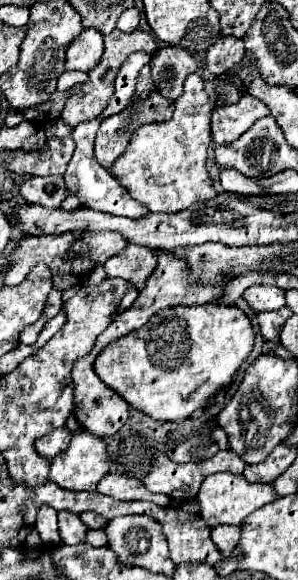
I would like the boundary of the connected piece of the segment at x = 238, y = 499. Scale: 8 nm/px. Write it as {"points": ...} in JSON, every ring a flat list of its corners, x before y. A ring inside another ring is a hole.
{"points":[[221,472,221,474,211,474,203,480,195,500,199,504,199,516,207,522,207,526,215,528,221,524,243,524,243,520,253,510,277,500,277,496,273,494,273,486,269,484,251,484,245,480,245,476]]}

